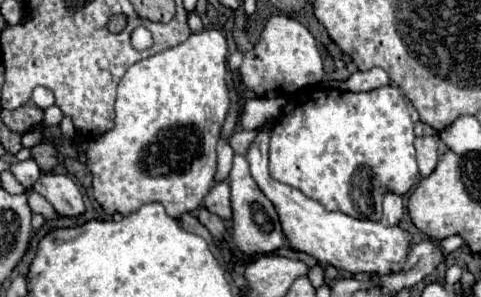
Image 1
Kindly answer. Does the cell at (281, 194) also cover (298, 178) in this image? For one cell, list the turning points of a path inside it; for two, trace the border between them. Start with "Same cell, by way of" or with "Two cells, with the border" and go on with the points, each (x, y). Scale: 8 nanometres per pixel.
Two cells, with the border (269, 168), (270, 175), (276, 181), (290, 185), (294, 189), (299, 189), (306, 197), (310, 197), (310, 199), (315, 201)

